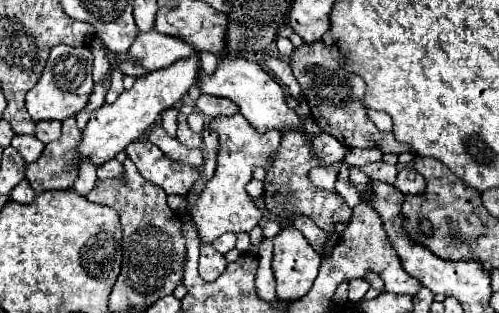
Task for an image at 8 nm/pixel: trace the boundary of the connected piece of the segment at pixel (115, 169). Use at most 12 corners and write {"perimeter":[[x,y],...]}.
{"perimeter":[[116,159],[98,169],[98,179],[116,179],[122,165]]}

